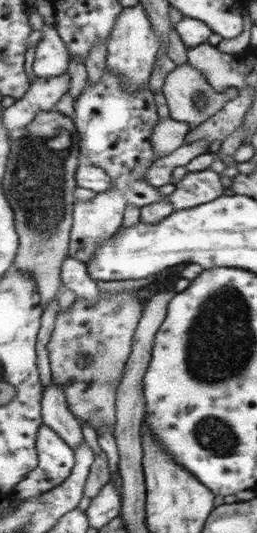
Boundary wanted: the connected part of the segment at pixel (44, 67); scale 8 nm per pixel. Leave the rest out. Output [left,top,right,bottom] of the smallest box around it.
[33,28,71,77]

